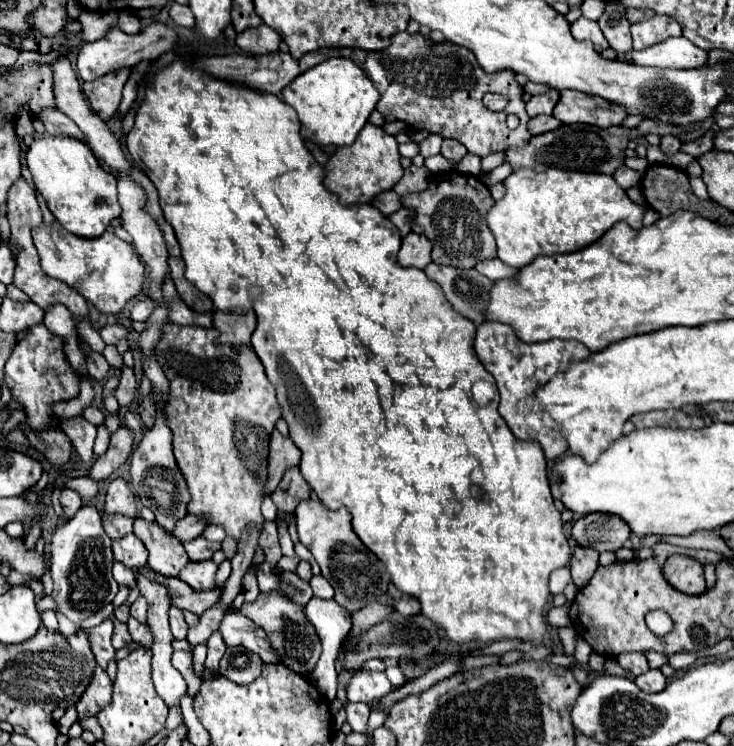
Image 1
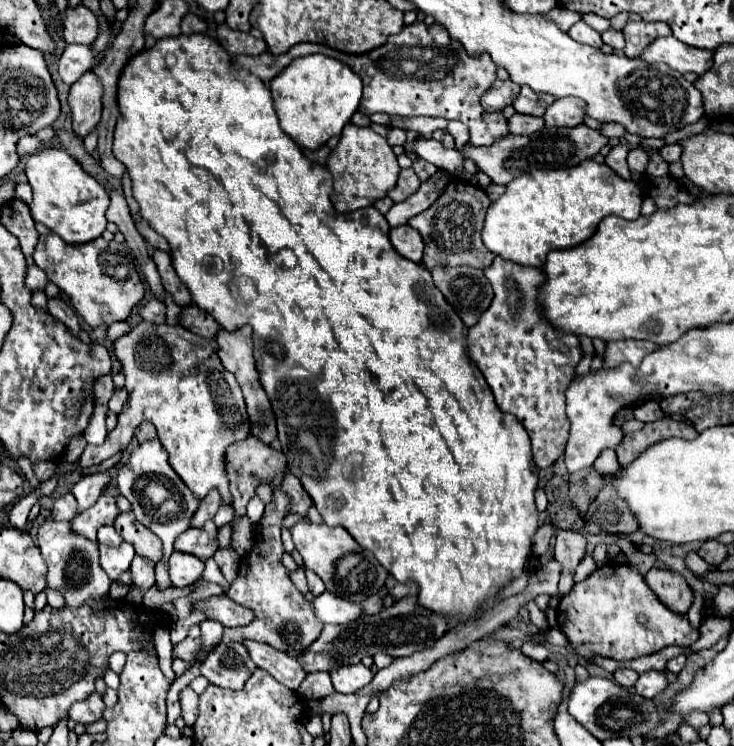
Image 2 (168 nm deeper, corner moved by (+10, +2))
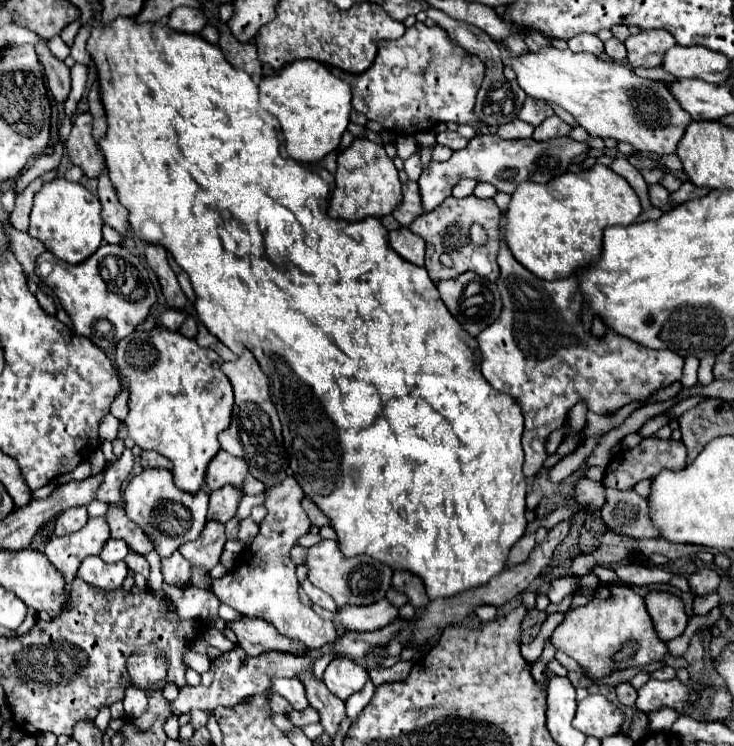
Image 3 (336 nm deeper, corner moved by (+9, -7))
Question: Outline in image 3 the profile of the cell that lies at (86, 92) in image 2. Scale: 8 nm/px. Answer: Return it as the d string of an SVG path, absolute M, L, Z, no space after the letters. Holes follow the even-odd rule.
M81 113L75 119L65 147L67 147L67 153L73 165L81 167L85 177L97 179L101 171L105 169L103 153L97 149L97 143L91 137L91 115L89 113Z

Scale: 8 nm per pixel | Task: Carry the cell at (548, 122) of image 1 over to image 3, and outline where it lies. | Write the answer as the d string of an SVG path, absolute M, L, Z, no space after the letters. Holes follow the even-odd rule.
M511 121L507 125L499 125L497 135L503 139L529 139L533 135L533 127L523 121Z

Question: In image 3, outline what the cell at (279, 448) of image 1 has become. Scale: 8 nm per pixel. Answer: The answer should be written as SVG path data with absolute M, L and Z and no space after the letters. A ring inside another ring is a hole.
M219 451L213 459L211 465L207 467L207 489L217 491L225 485L243 485L243 477L247 475L247 463L241 461L239 457L229 455L227 451Z

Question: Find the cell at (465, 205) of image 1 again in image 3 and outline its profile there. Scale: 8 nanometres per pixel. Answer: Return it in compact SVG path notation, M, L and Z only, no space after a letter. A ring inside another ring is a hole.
M473 195L469 197L463 197L463 199L455 199L455 197L447 197L447 201L443 201L443 205L439 205L439 209L433 209L431 213L423 213L421 217L417 217L413 223L411 223L411 231L419 237L423 237L427 241L427 255L425 255L425 267L429 271L429 277L437 283L437 281L443 281L443 279L455 279L457 275L473 269L471 265L471 253L475 251L475 247L469 243L469 227L473 223L479 223L485 227L487 235L489 235L489 243L485 245L487 247L487 257L489 261L493 263L495 267L495 273L497 273L497 263L495 263L495 257L497 257L497 247L499 247L499 241L497 241L497 225L499 225L499 219L501 219L501 211L499 207L495 205L493 199L477 199ZM443 253L449 253L455 261L455 267L445 267L441 265L439 257Z

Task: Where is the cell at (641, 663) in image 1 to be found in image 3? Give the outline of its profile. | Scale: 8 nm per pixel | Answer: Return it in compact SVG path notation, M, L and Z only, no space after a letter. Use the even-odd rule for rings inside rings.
M621 683L621 685L617 685L617 699L619 699L619 703L633 707L635 699L637 699L637 691L629 683Z

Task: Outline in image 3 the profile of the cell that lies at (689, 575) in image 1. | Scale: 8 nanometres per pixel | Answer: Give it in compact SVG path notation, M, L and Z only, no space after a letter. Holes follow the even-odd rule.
M651 591L645 597L645 605L661 641L667 643L683 635L687 627L687 615L679 597L663 591Z

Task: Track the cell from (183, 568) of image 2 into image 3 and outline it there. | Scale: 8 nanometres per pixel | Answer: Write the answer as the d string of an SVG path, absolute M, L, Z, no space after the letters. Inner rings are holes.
M175 551L171 557L161 559L161 573L165 583L175 585L175 587L183 587L189 583L189 571L191 571L191 563L185 561L185 557Z

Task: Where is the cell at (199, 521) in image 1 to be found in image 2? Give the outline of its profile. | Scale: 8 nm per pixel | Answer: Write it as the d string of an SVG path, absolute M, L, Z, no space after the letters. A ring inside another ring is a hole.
M212 490L210 496L202 498L198 510L194 512L194 516L192 516L192 520L190 520L190 526L202 528L204 522L208 522L208 520L214 518L214 514L218 512L218 508L220 508L220 494L218 494L216 490Z

